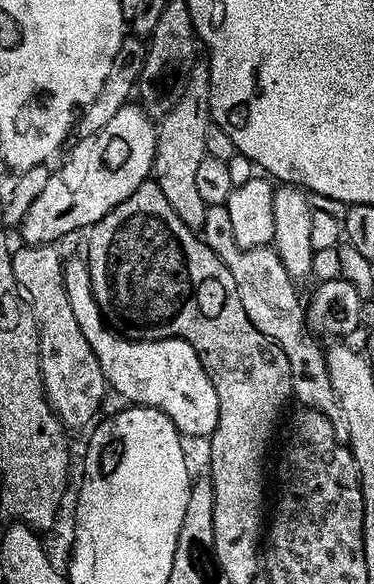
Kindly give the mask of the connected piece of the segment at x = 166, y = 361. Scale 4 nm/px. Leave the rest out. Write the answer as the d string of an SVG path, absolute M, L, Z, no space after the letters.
M69 269L66 277L73 306L82 308L80 326L100 358L111 389L115 393L117 390L118 393L125 394L132 401L129 403L143 404L169 414L181 435L189 439L211 439L220 427L220 393L196 347L183 338L133 340L131 337L121 336L115 329L108 330L109 323L102 317L102 311L94 301L89 271Z

